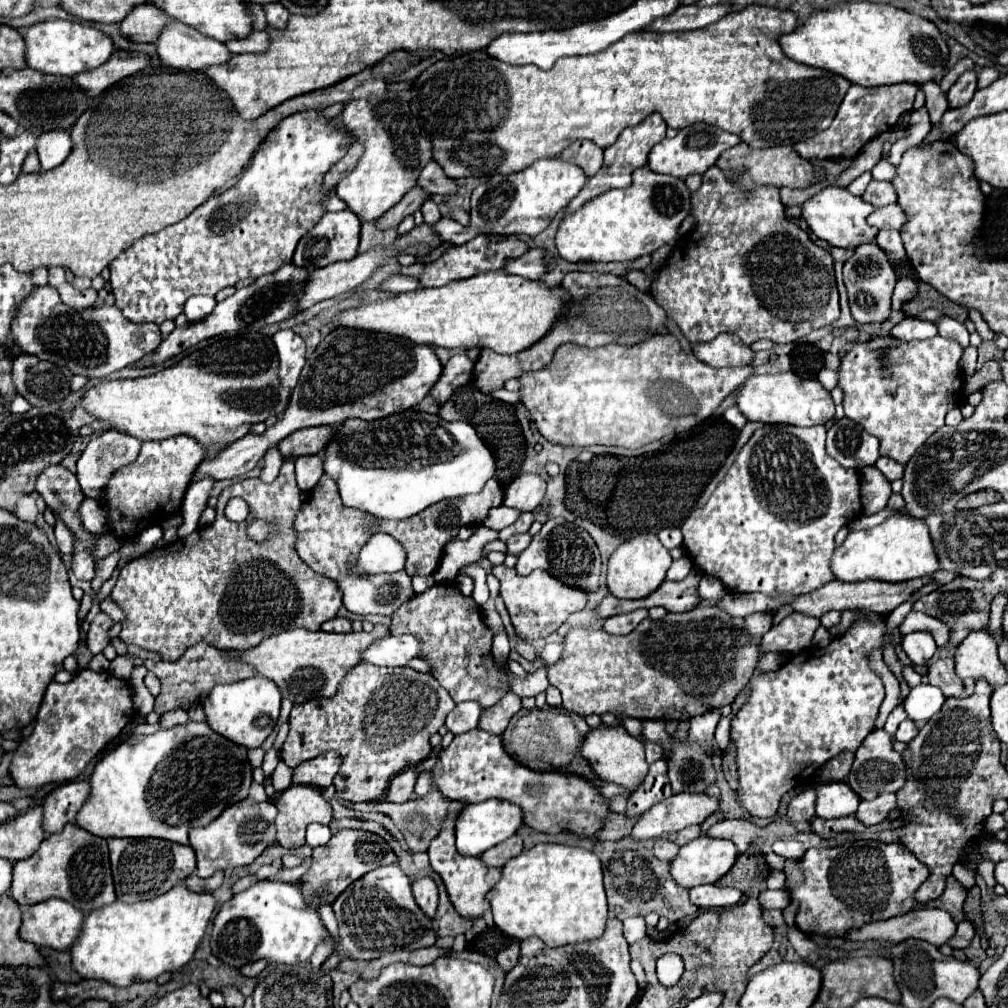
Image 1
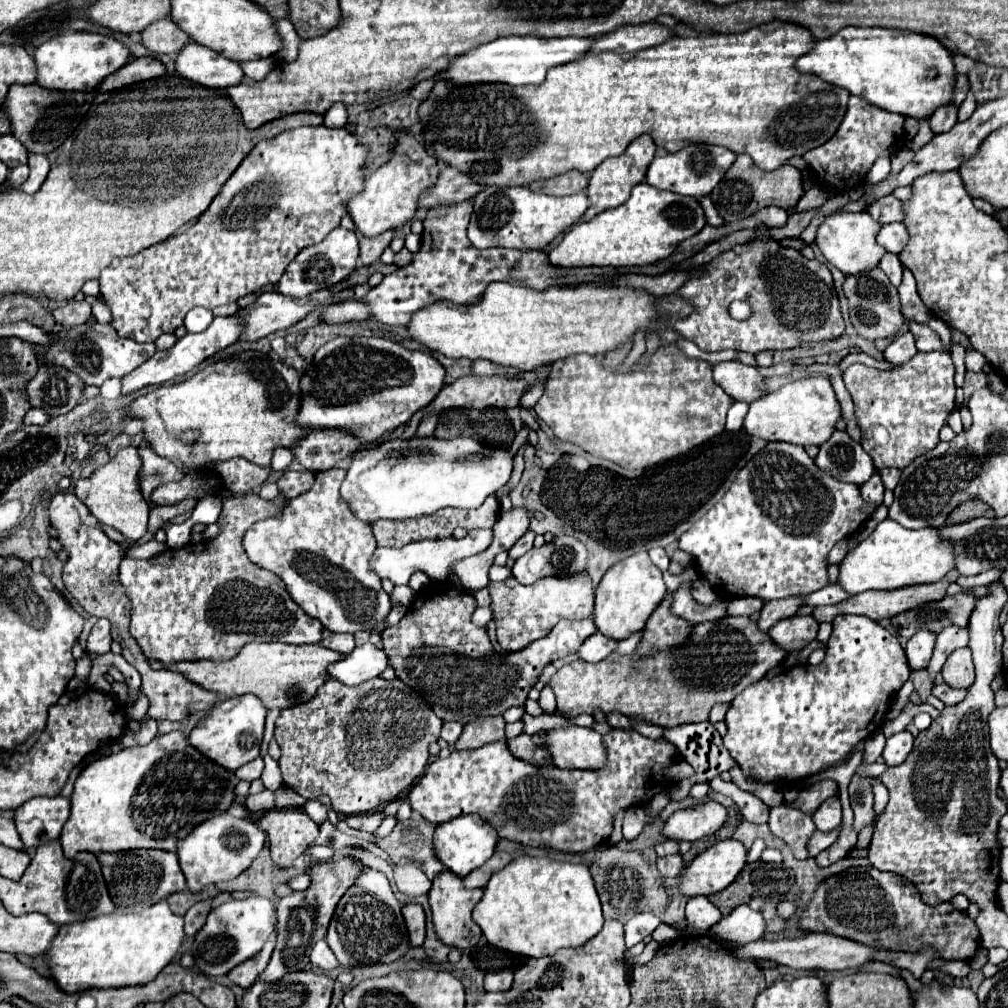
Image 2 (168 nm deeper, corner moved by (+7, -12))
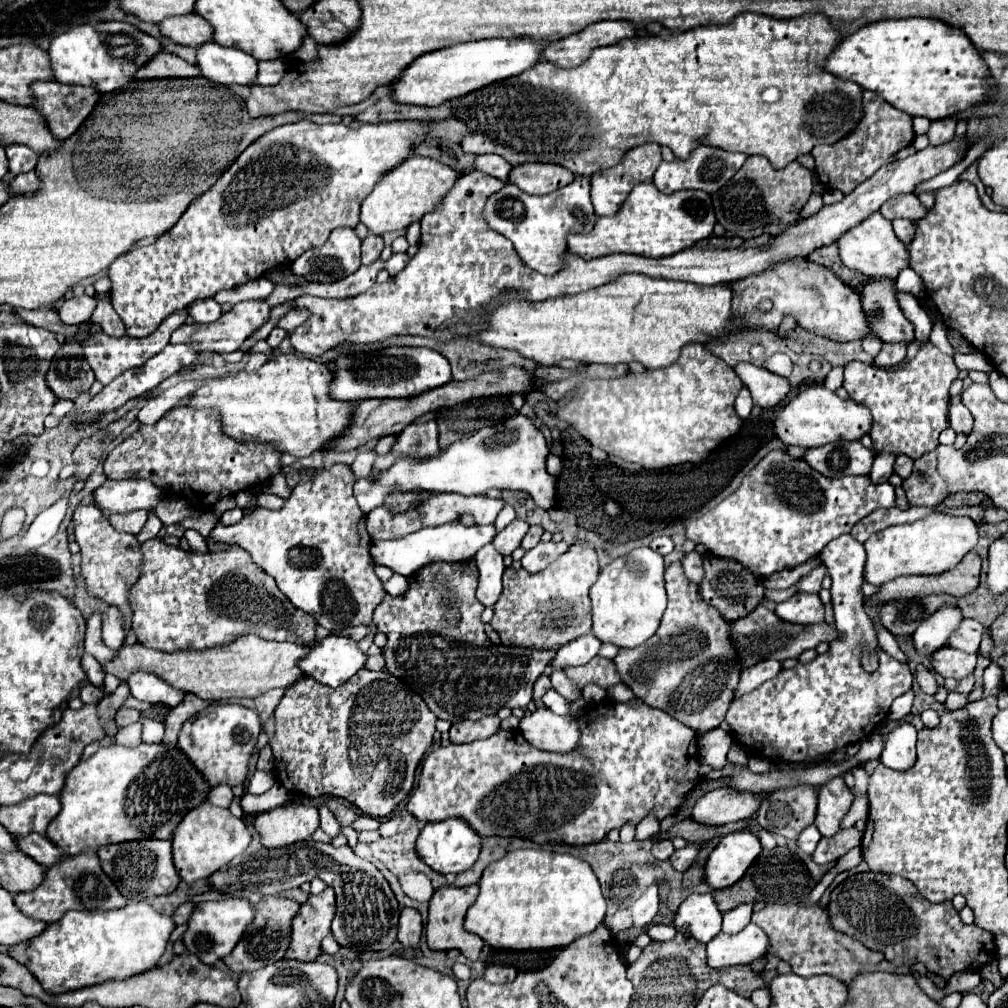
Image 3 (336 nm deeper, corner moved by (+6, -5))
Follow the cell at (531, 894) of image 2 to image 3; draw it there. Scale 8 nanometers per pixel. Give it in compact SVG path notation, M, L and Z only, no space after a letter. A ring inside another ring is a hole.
M527 848L527 850L511 850L507 852L501 860L497 862L491 862L485 870L483 870L483 876L479 880L479 896L477 896L477 902L467 910L465 914L465 930L471 932L471 934L477 934L479 938L483 938L491 948L497 948L497 950L551 950L551 948L561 948L561 946L567 946L571 944L577 936L585 936L585 934L591 934L605 918L605 898L601 894L601 887L597 882L597 876L593 874L591 866L585 862L585 860L579 860L571 854L555 854L555 852L545 852L545 850L535 850L535 848Z

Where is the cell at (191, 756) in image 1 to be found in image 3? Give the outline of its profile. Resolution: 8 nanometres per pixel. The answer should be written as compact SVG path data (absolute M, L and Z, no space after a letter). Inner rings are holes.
M113 744L109 748L99 748L89 760L79 762L65 780L61 790L61 812L47 828L47 838L57 844L67 856L77 856L85 850L99 850L101 846L119 844L127 840L161 838L171 840L173 830L181 818L201 802L205 802L209 784L193 768L193 764L177 748L167 748L165 744L139 744L135 748L125 748Z

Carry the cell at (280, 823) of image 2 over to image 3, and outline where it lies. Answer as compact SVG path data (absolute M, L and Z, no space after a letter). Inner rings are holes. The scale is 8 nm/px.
M283 804L257 814L253 824L265 848L283 848L311 838L319 828L319 814L315 806Z

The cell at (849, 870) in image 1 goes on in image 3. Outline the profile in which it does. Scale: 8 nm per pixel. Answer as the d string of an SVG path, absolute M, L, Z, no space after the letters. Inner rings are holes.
M875 872L849 876L831 892L827 910L833 928L857 938L871 950L883 952L891 964L923 962L929 972L945 980L957 972L979 972L997 956L991 932L963 924L951 900L933 904L901 876Z

